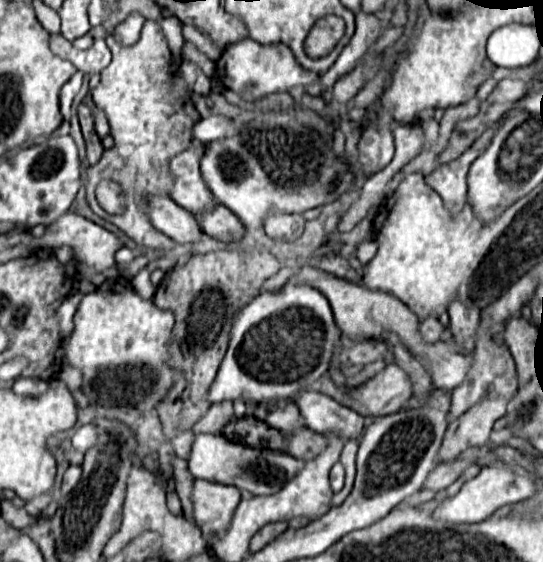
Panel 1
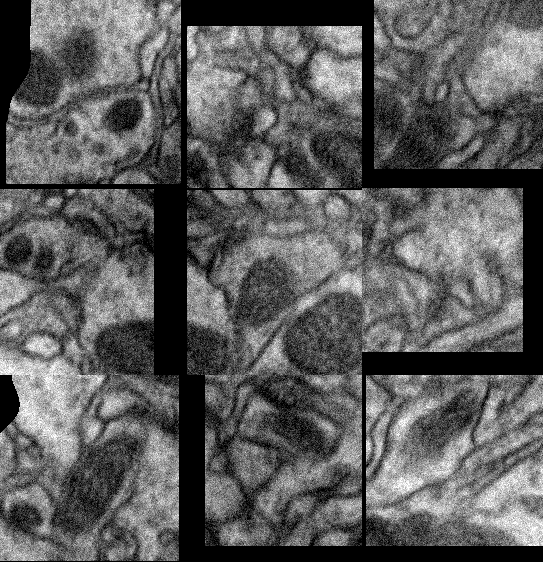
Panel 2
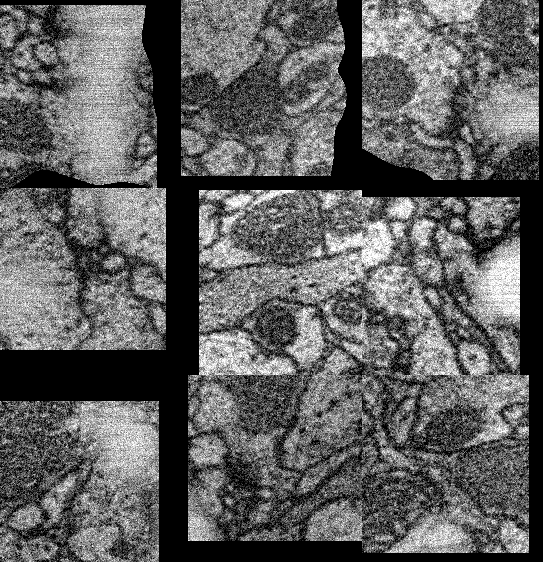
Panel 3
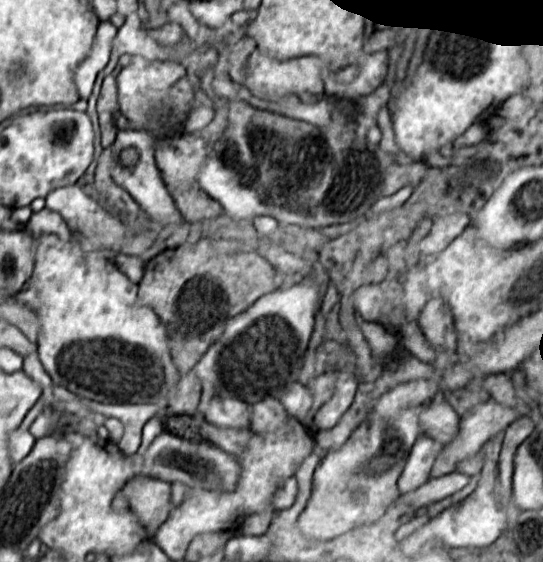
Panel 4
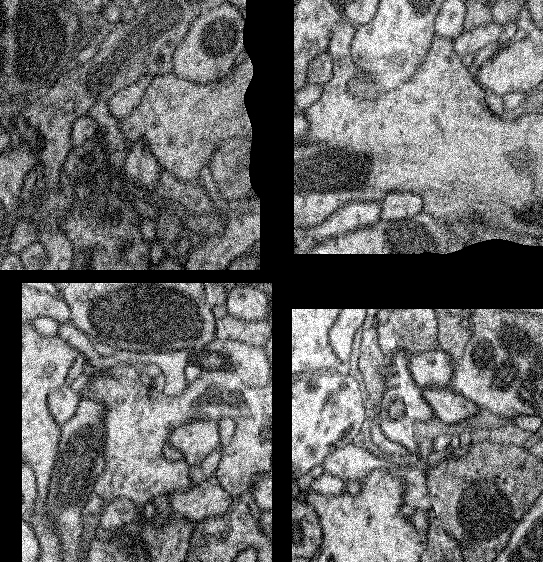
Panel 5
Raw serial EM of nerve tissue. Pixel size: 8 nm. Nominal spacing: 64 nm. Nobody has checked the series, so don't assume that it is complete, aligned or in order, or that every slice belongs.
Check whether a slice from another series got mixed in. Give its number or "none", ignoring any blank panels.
3

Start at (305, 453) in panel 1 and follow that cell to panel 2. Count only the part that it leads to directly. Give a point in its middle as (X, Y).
(340, 406)

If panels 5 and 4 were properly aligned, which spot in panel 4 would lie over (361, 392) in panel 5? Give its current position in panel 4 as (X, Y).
(94, 133)

